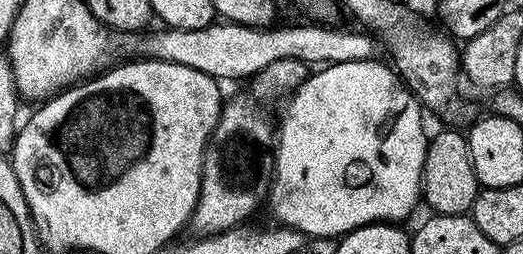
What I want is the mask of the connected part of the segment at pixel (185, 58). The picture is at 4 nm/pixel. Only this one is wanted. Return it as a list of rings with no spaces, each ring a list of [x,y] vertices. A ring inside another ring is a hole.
[[[214,21],[203,29],[160,29],[161,31],[155,35],[146,34],[141,37],[146,39],[138,41],[136,54],[168,63],[187,65],[191,69],[199,69],[199,73],[207,73],[218,81],[245,79],[248,75],[249,78],[255,77],[260,71],[267,69],[267,65],[275,65],[275,61],[284,59],[298,59],[310,65],[328,65],[363,61],[378,54],[378,40],[364,30],[339,31],[329,27],[333,25],[305,22],[309,23],[301,23],[298,27],[245,27],[241,23]]]

